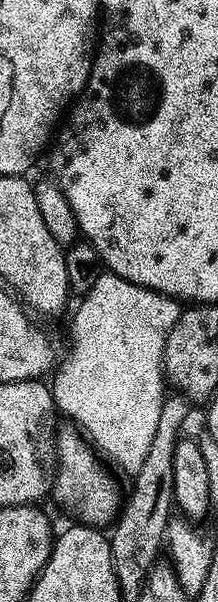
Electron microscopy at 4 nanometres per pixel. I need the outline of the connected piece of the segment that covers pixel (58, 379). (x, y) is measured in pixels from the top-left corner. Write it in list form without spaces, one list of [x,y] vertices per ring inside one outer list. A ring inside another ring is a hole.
[[[108,270],[102,271],[95,286],[82,295],[79,302],[81,305],[73,316],[73,345],[69,348],[69,357],[51,376],[53,403],[60,415],[62,412],[74,420],[70,421],[114,469],[136,474],[147,458],[151,438],[155,438],[155,426],[159,426],[161,402],[167,395],[167,376],[163,371],[165,343],[182,309],[174,297],[144,288]]]

